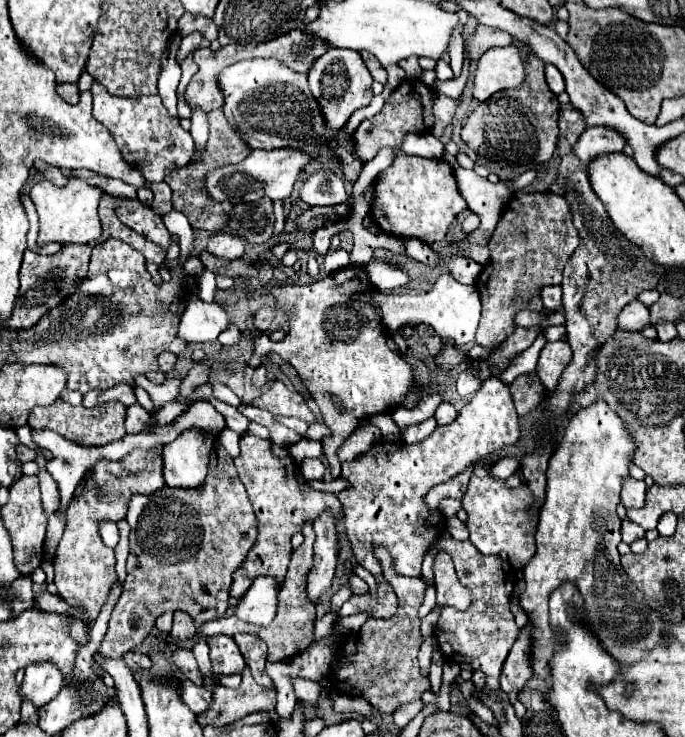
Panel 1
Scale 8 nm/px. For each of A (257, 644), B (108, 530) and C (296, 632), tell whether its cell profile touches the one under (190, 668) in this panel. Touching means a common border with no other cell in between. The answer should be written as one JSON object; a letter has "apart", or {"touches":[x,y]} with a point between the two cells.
{"A":"apart","B":"apart","C":{"touches":[184,648]}}

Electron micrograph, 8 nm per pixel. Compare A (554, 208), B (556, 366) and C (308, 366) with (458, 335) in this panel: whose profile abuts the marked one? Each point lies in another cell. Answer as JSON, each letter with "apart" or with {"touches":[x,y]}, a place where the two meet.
{"A":{"touches":[480,313]},"B":"apart","C":{"touches":[379,313]}}

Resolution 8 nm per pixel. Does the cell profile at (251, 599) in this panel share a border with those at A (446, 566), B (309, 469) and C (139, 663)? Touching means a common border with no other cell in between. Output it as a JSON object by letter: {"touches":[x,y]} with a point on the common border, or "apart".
{"A":"apart","B":"apart","C":"apart"}

